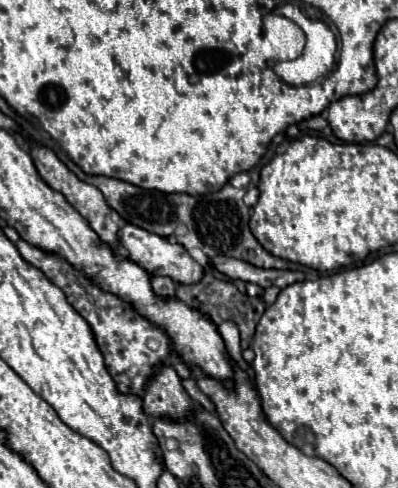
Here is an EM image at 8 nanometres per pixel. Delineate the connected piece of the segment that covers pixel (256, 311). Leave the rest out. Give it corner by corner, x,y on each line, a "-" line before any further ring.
206,267
206,273
204,273
204,277
198,283
192,283
192,285
176,285
176,297
182,299
186,305
204,311
218,325
222,321
234,319
234,323
240,327
242,349
248,349
250,347
252,335
254,335
254,329
256,329
256,323
260,321
260,317
262,317
262,313
266,309
266,303
260,297
254,297
254,299
250,297
250,313
248,313
248,295
246,293
240,293
236,285
232,289
232,281
216,279
214,273
212,273
212,267

